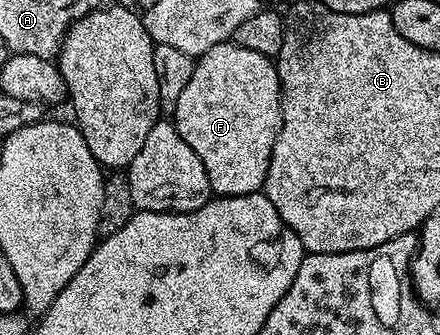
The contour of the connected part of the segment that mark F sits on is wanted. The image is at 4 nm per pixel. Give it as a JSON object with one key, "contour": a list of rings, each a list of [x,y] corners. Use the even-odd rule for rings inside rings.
{"contour":[[[226,42],[211,46],[211,50],[196,57],[191,79],[171,114],[171,122],[179,130],[179,138],[199,154],[203,170],[207,170],[210,193],[217,196],[246,196],[262,191],[267,178],[267,166],[271,166],[271,150],[281,129],[281,83],[276,63],[255,50]]]}

